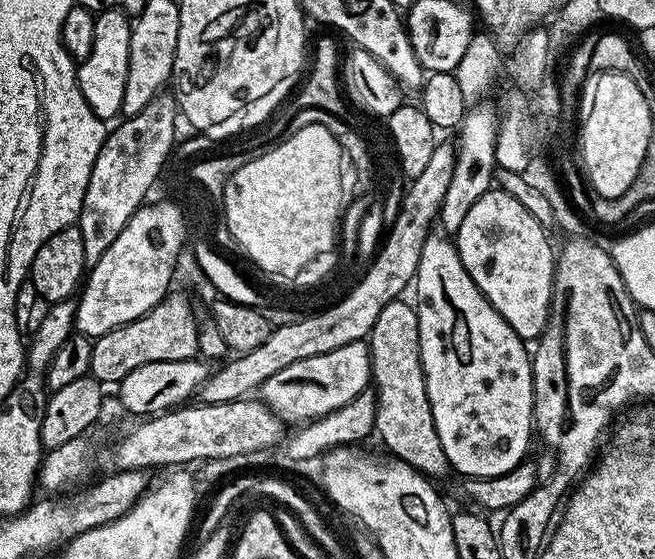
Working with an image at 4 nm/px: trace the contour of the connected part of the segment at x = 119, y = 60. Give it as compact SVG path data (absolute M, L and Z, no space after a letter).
M106 8L95 13L95 17L94 46L90 48L90 54L86 54L86 58L79 61L76 81L90 110L94 110L99 120L112 122L120 116L122 93L126 91L126 70L130 70L132 20L129 13L123 12L121 8Z

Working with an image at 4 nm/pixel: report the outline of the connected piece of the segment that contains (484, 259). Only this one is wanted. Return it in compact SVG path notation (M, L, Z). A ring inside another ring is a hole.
M491 190L482 194L467 211L462 226L459 226L454 235L456 253L462 258L462 266L466 266L470 278L474 278L478 290L482 290L494 310L498 310L498 314L506 318L510 330L514 330L514 334L518 334L525 342L539 341L552 310L552 283L557 257L554 255L554 248L552 252L548 236L549 233L539 224L538 219L517 198L503 190Z

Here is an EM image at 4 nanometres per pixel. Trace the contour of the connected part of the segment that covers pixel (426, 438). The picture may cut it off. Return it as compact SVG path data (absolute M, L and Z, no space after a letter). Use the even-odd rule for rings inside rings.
M403 299L391 301L378 315L370 333L370 351L372 353L372 378L376 393L376 430L375 435L389 448L391 455L403 464L429 478L444 476L450 472L446 450L438 438L434 426L434 414L430 410L430 398L426 394L424 367L420 361L420 335L418 334L418 314L411 303L403 304Z

